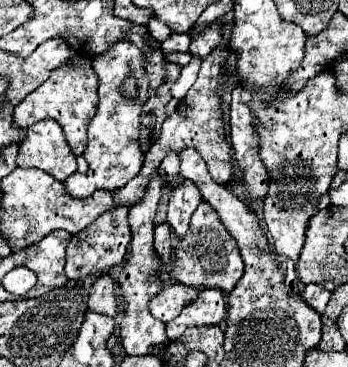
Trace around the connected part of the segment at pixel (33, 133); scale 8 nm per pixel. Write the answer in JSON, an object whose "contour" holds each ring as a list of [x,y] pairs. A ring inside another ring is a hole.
{"contour":[[[42,120],[28,128],[28,136],[20,144],[18,166],[40,168],[56,180],[66,180],[78,168],[76,156],[66,144],[62,126],[54,120]]]}

